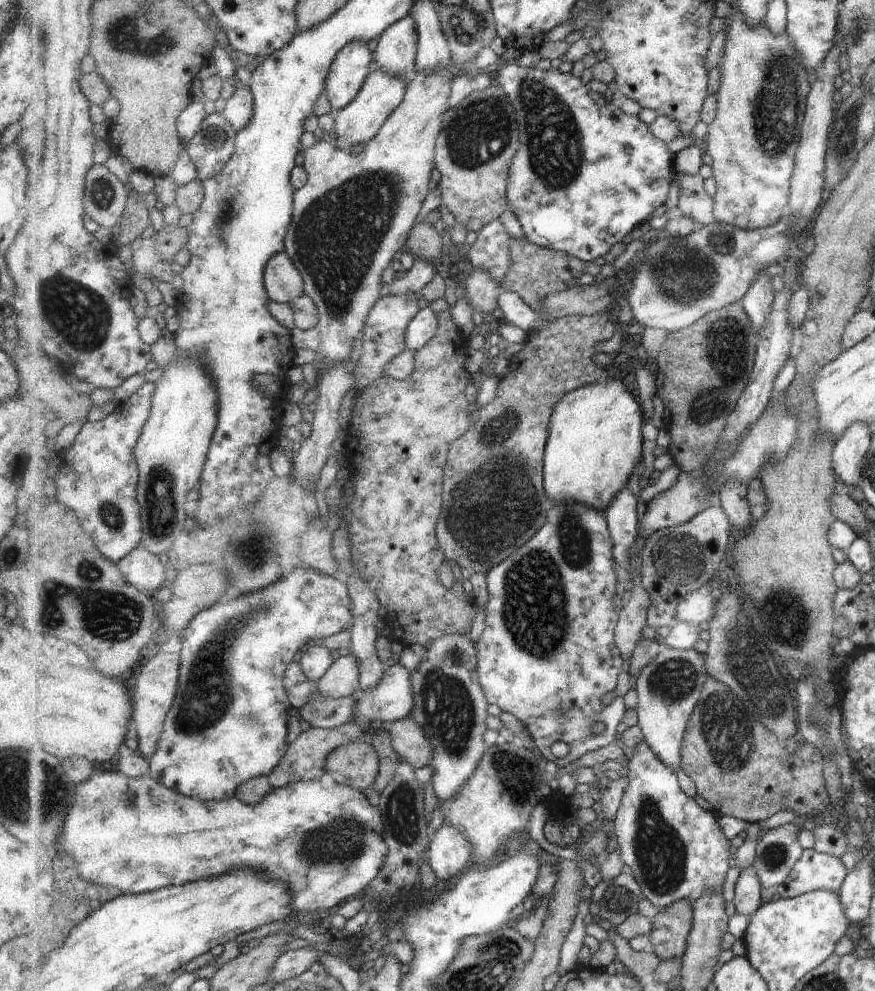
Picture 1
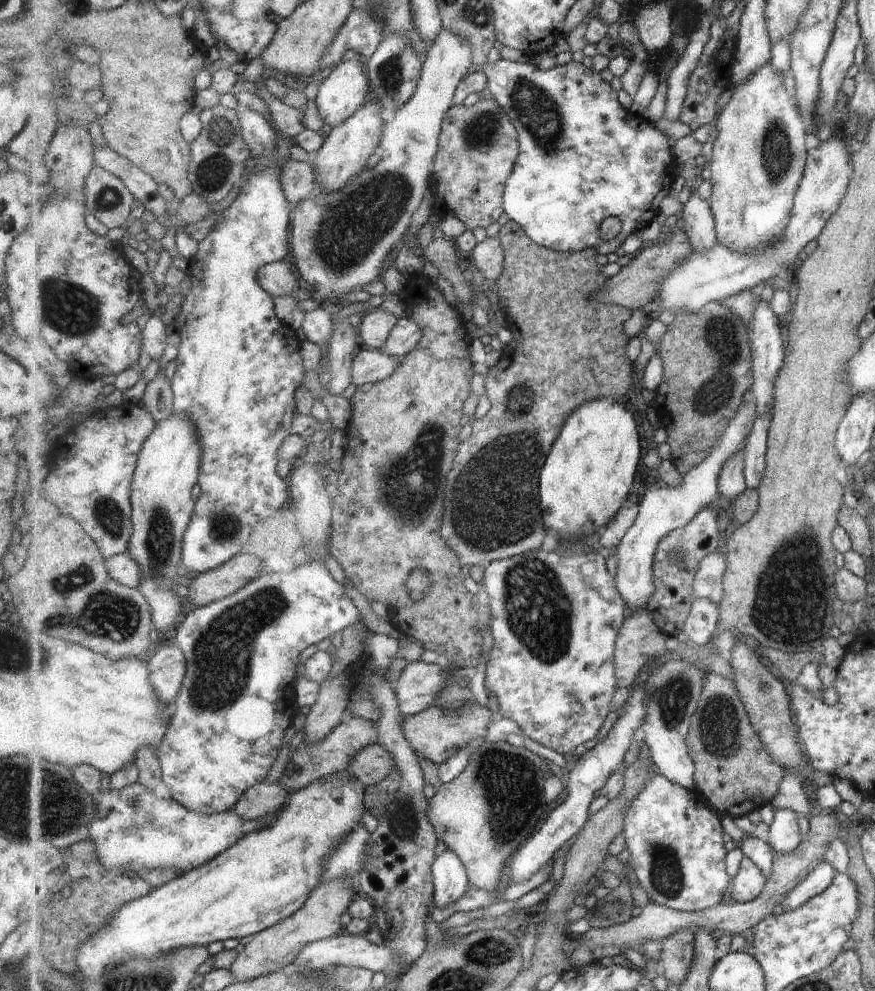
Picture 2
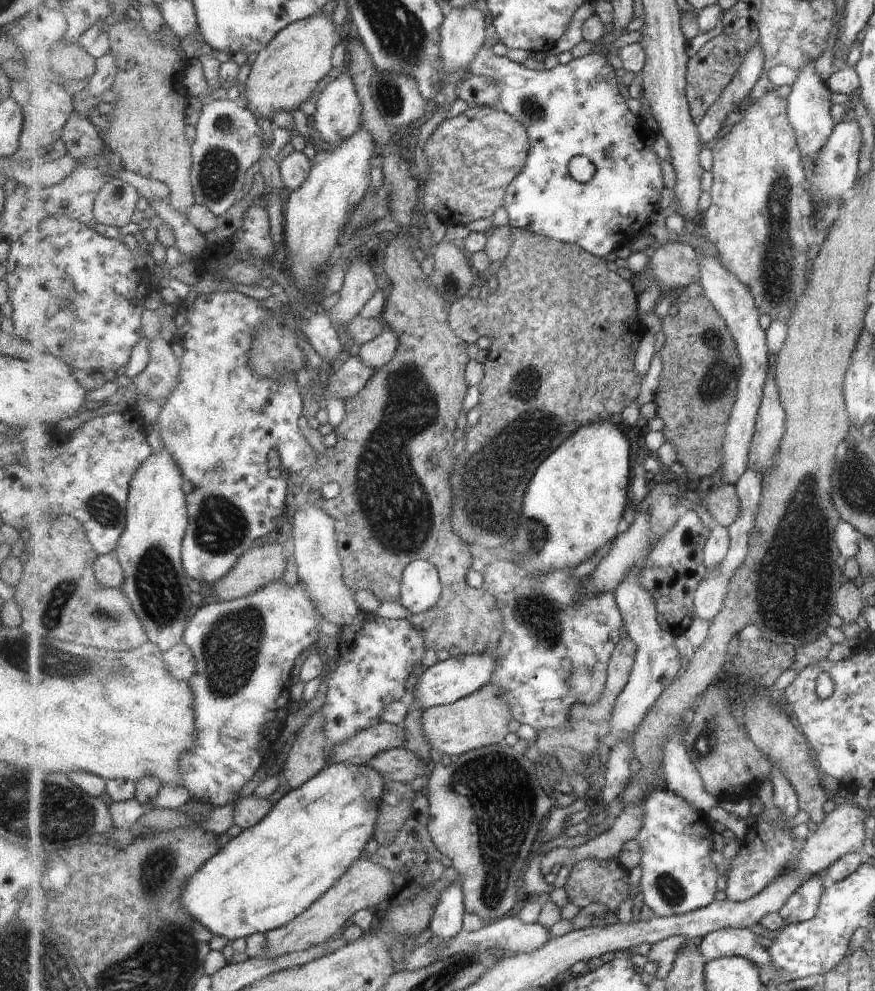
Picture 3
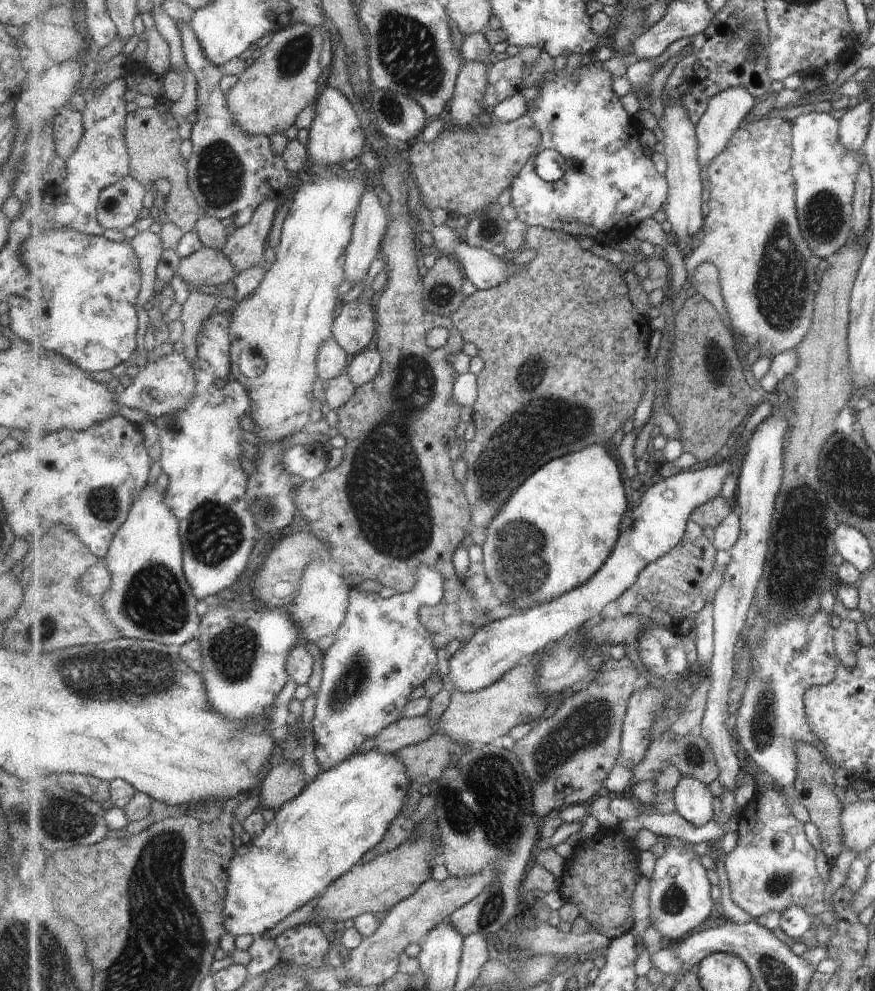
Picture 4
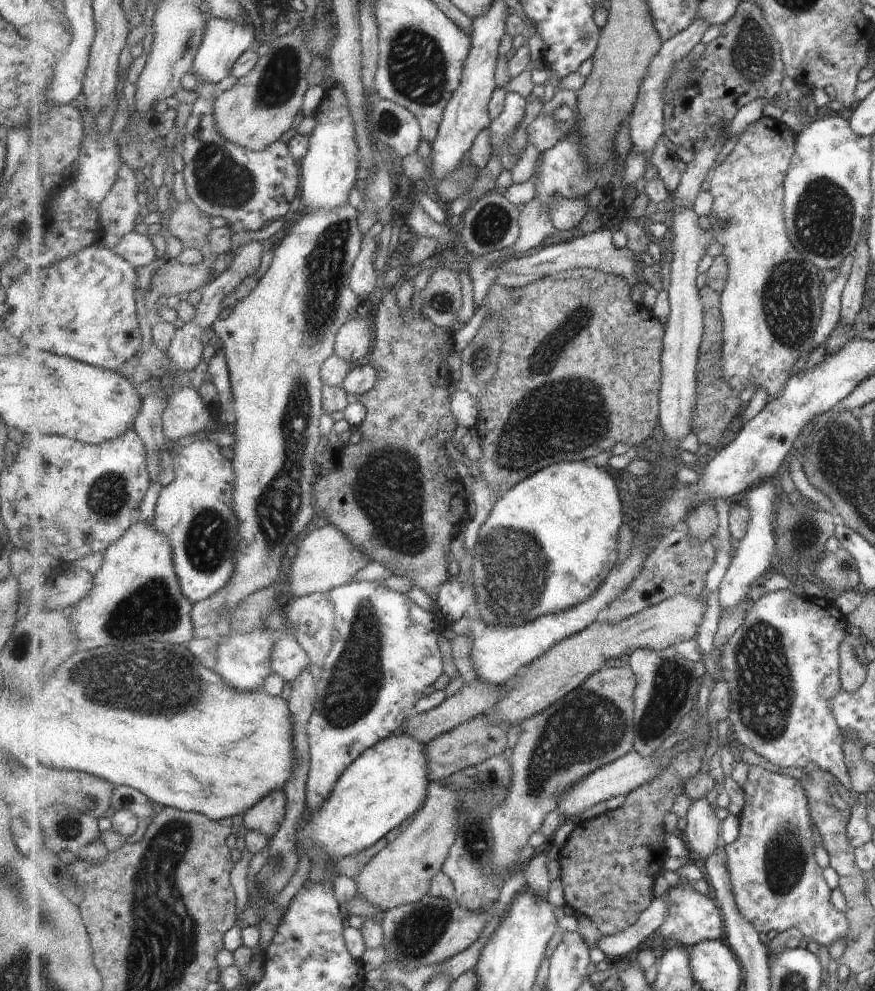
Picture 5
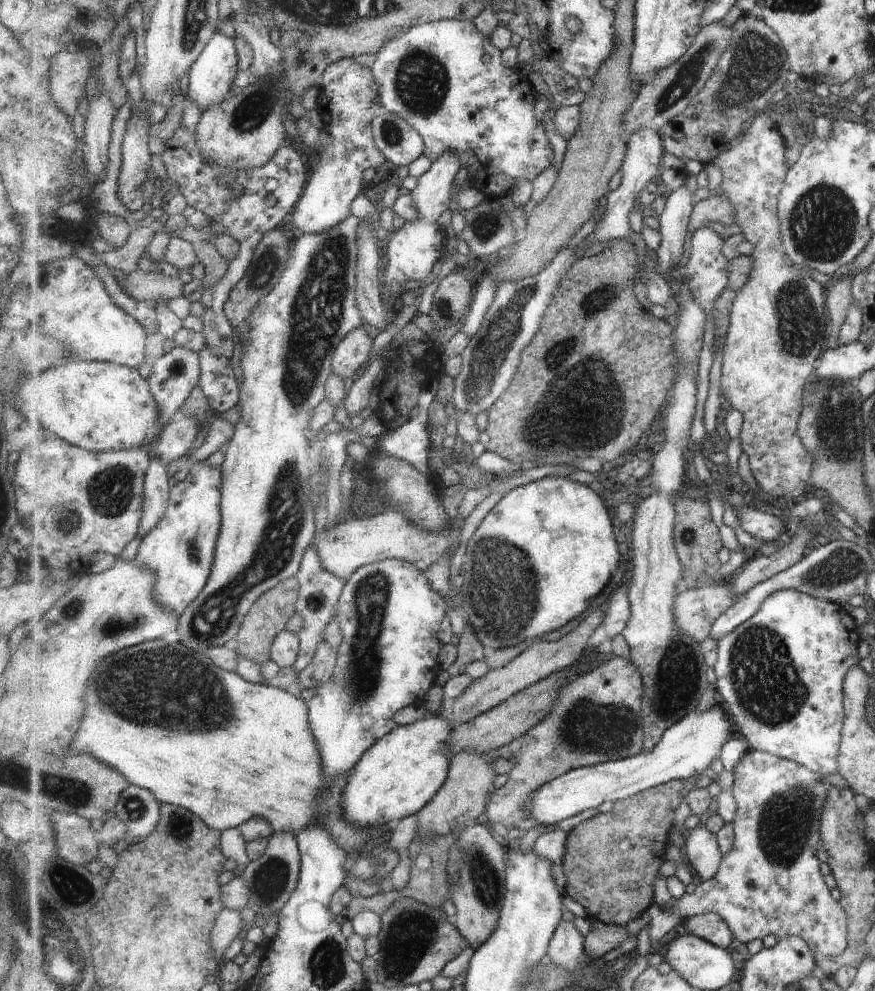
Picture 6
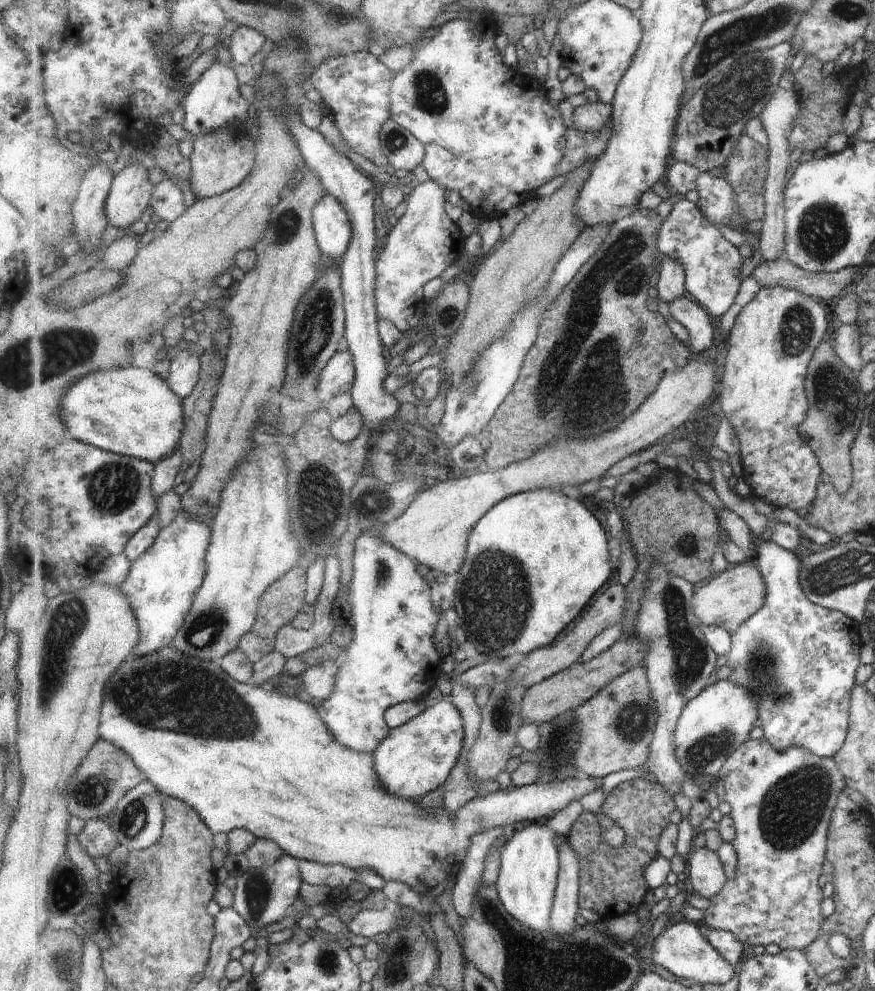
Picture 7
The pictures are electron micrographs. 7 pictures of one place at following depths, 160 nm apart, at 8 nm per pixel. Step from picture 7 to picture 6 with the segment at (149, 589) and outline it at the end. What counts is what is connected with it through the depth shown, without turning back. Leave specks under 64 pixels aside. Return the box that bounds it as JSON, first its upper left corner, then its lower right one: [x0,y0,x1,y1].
[136,462,222,616]

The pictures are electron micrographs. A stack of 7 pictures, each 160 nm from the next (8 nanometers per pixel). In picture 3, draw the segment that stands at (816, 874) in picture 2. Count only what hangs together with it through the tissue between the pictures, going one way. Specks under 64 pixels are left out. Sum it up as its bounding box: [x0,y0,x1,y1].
[778,875,823,924]

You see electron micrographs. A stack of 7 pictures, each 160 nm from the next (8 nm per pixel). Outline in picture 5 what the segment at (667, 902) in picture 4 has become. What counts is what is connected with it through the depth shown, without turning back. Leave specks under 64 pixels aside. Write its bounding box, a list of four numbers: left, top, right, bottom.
[659,878,726,947]

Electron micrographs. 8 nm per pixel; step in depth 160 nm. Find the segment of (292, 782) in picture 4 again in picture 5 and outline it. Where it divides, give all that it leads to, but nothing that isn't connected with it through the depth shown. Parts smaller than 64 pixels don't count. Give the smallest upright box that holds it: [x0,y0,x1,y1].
[243,790,287,839]

